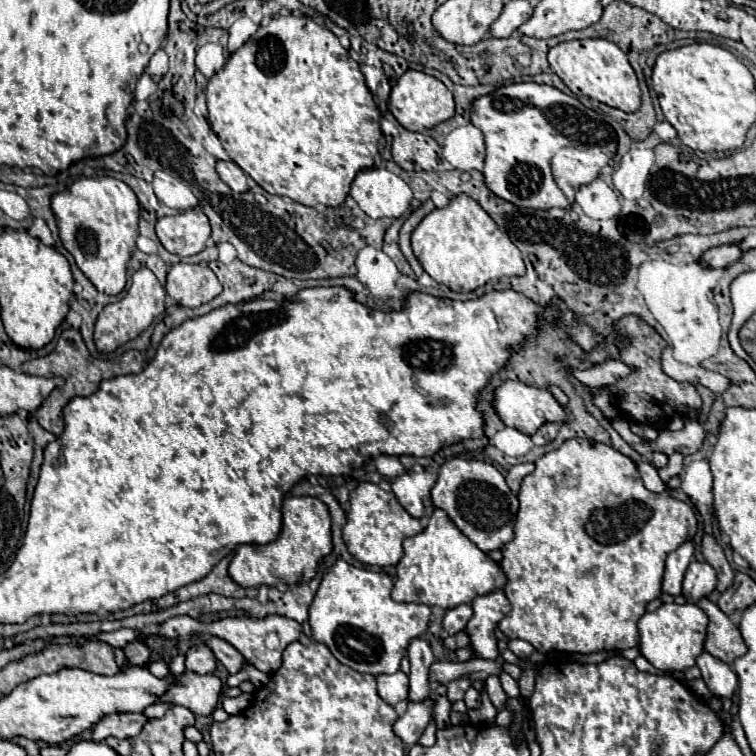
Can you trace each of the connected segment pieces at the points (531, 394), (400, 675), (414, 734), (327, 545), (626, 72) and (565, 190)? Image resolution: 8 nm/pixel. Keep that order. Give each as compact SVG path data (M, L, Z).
M506 380L496 388L492 406L494 406L496 414L500 416L500 420L506 426L516 428L516 430L520 430L520 432L524 432L528 436L532 436L546 422L558 422L560 424L560 422L566 420L564 408L556 402L556 398L548 390L534 388L534 386L528 386L524 382L518 382L518 380Z
M398 670L394 674L380 674L378 676L378 694L390 706L394 706L400 700L406 700L408 698L408 676L402 670Z
M408 702L404 716L394 722L394 732L402 738L404 744L412 746L420 740L432 718L432 706L428 702Z
M286 496L282 502L282 532L280 536L264 546L256 544L242 544L238 552L234 554L230 562L230 576L236 584L242 588L258 588L262 584L266 586L278 586L278 584L298 584L298 582L308 582L316 576L316 570L322 562L324 556L332 552L332 534L330 534L330 514L328 508L322 500L314 496Z
M604 38L560 42L548 52L548 62L574 94L584 94L622 112L636 112L640 108L638 78L626 54L614 42Z
M536 82L500 86L492 94L480 96L472 104L472 124L482 130L486 140L486 162L482 170L486 186L496 196L522 208L570 208L576 190L598 178L600 170L616 154L618 144L614 128L604 122L600 114L580 104L574 96L568 96L554 86Z

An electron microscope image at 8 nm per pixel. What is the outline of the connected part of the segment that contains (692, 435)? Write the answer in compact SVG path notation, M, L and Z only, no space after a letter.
M688 418L686 426L680 432L672 432L672 430L662 430L658 440L640 440L640 436L636 436L630 430L628 422L620 422L615 426L616 431L634 450L638 450L640 454L648 456L652 452L664 452L664 454L674 454L674 452L682 452L682 454L694 454L700 450L702 442L704 442L704 426L700 424L700 420L696 418Z

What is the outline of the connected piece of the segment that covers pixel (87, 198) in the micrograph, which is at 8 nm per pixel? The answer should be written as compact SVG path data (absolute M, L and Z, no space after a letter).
M114 176L80 178L68 190L52 196L52 212L64 248L74 256L84 276L104 294L120 294L126 286L126 266L138 236L138 210L134 190Z

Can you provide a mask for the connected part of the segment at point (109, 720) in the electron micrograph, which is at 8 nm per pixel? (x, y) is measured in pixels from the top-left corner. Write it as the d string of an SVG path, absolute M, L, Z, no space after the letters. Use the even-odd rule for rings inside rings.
M110 714L110 716L104 716L96 726L94 726L94 732L92 732L92 740L94 742L104 742L108 736L114 736L114 738L132 738L132 736L138 736L142 726L146 724L146 716L144 714Z

